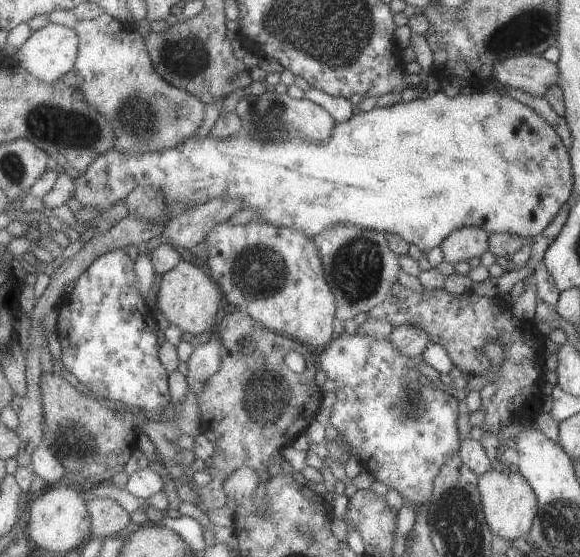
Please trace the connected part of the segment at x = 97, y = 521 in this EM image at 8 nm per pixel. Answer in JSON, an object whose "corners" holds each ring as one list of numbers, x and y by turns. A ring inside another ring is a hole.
{"corners":[[93,498,88,504,88,511,92,516,92,538,106,539,124,536,126,527,130,527,130,512,128,512,118,501,111,498]]}

